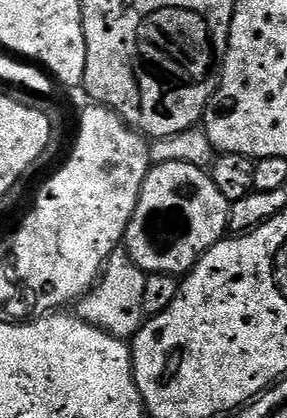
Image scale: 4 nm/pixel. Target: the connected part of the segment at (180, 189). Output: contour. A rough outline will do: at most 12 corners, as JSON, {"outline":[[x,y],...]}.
{"outline":[[153,164],[125,231],[146,274],[184,277],[229,232],[206,169]]}

